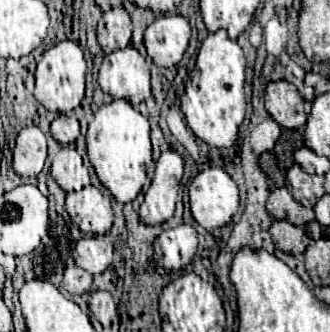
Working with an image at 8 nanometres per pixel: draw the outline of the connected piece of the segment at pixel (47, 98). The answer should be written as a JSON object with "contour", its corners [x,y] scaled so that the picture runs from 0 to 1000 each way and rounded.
{"contour":[[[182,123],[158,148],[145,148],[115,190],[103,292],[145,334],[176,334],[176,340],[218,334],[255,298],[255,232],[261,232],[261,178],[248,148],[224,123]]]}

